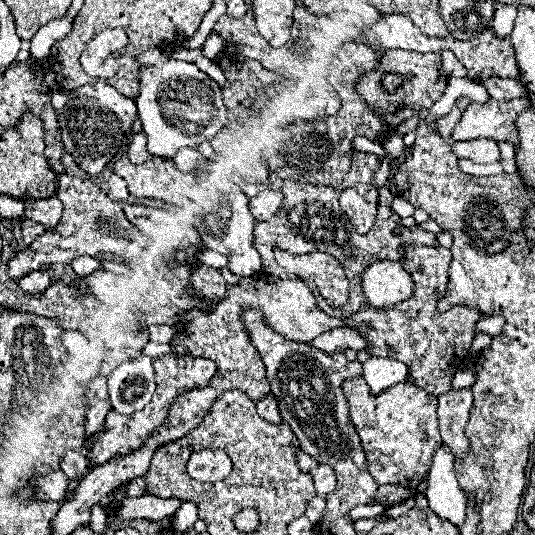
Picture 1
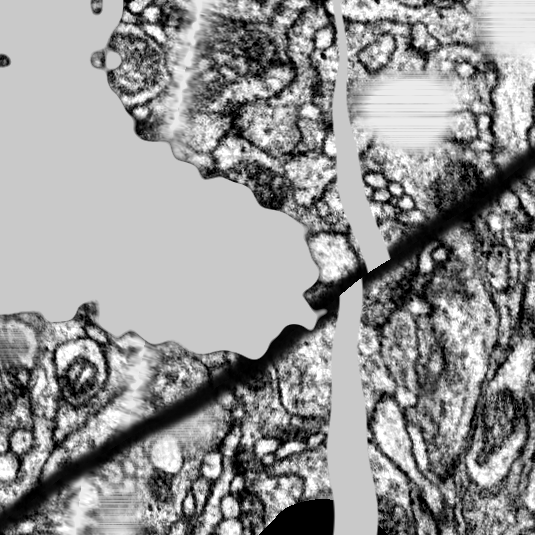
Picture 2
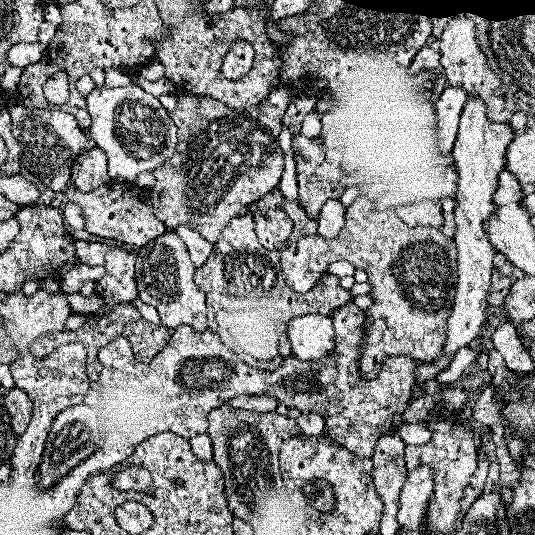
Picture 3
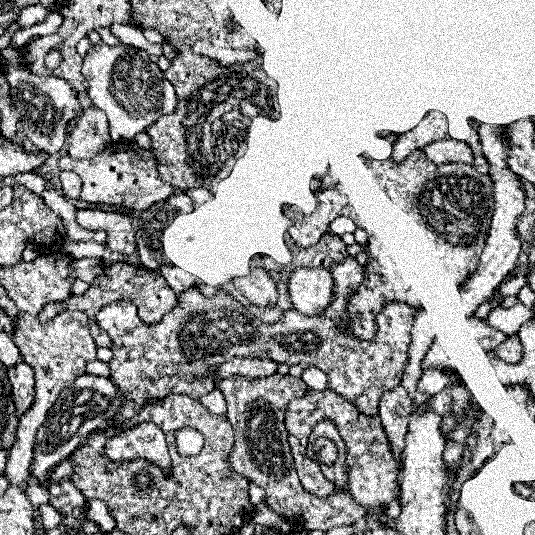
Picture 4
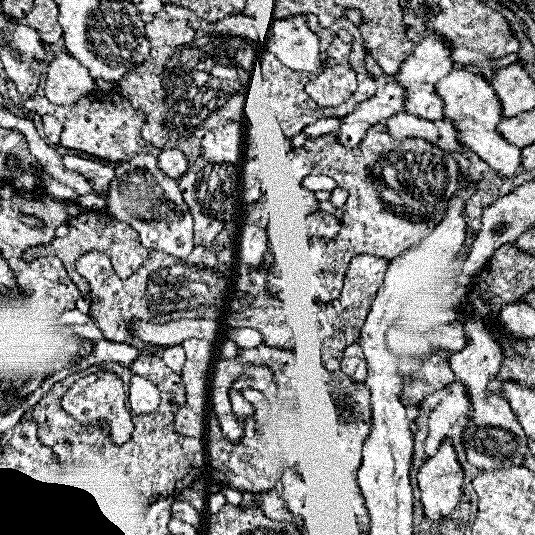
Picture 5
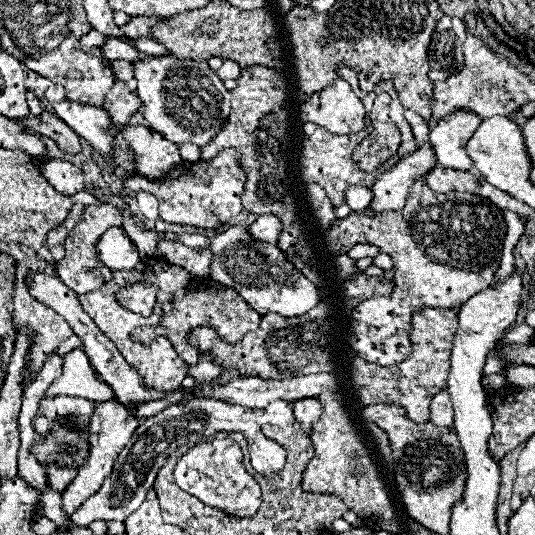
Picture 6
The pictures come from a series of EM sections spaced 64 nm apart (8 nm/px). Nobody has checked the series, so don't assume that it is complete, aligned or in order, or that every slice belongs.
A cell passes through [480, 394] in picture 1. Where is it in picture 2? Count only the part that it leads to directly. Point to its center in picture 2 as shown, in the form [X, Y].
[456, 190]

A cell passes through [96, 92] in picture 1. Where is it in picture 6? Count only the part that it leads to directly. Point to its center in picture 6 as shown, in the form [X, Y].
[93, 123]

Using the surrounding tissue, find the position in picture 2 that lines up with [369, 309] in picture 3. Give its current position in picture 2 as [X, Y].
[405, 227]

